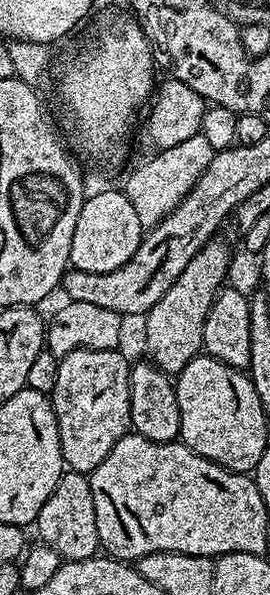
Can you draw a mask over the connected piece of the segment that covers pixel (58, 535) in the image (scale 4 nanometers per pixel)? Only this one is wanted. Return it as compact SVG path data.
M71 471L63 473L50 499L42 503L42 511L36 517L34 525L35 528L40 528L39 540L43 544L54 547L54 551L58 551L58 555L64 561L81 561L97 556L100 540L88 477L83 473Z

